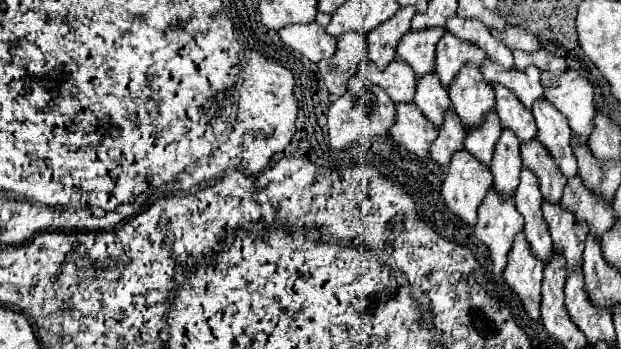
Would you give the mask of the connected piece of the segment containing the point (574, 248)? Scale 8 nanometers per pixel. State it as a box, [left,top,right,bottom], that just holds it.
[542,202,588,268]

